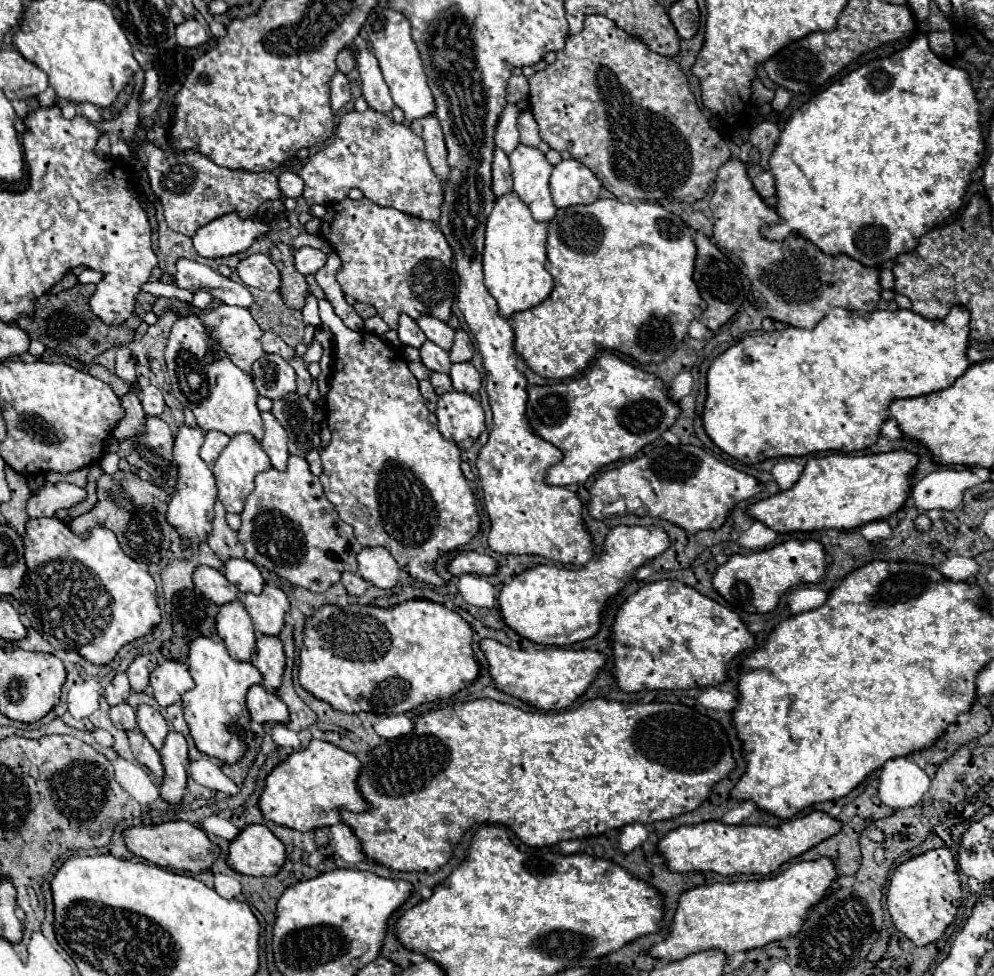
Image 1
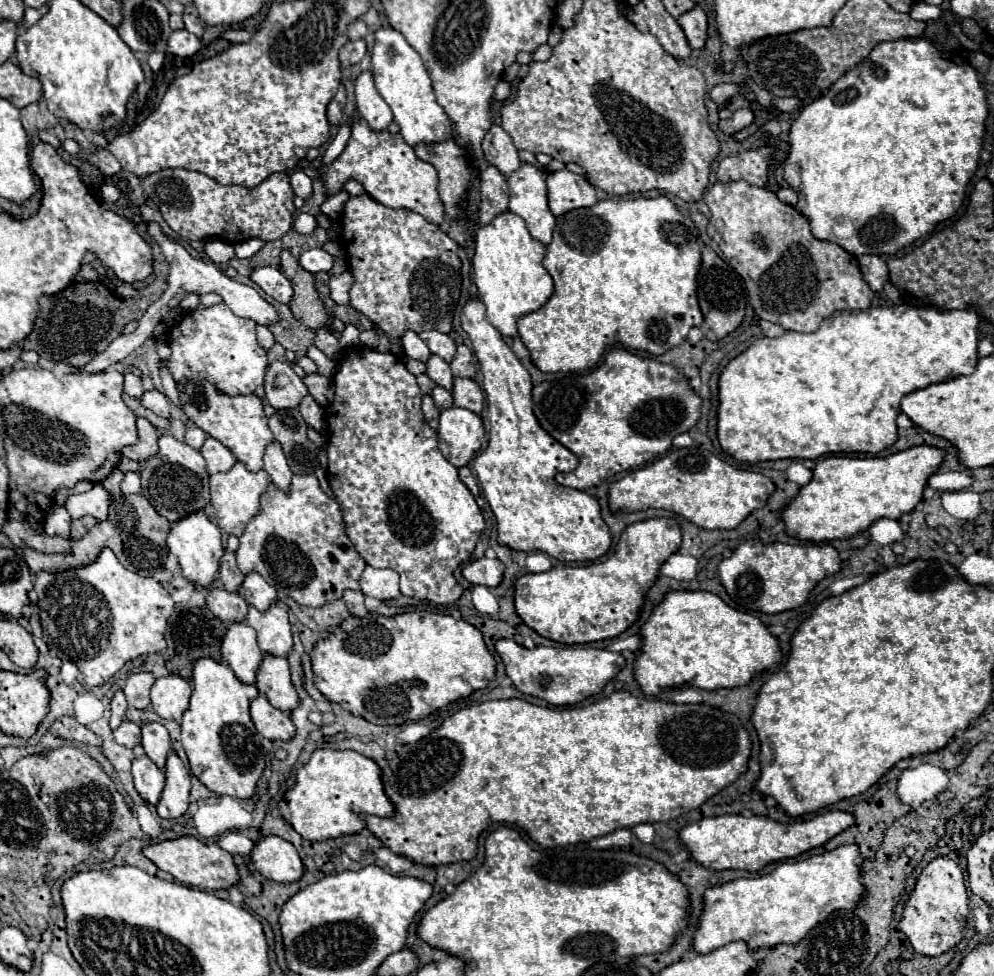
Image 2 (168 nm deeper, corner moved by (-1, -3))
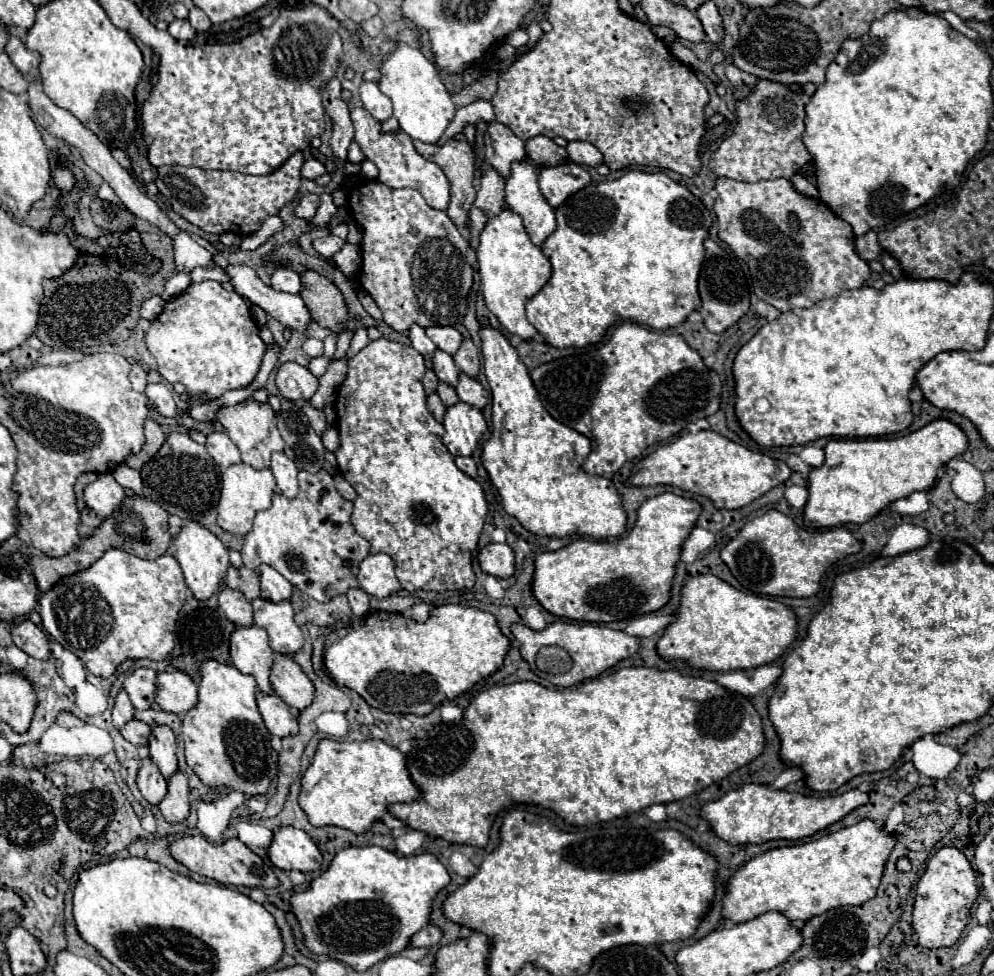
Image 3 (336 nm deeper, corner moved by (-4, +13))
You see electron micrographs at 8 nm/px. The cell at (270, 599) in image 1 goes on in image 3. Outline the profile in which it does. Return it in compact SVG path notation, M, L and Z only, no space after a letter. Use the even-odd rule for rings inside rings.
M255 598L253 602L255 624L265 628L269 634L269 644L279 654L293 656L303 646L303 634L299 626L293 622L293 608L289 600L269 602L263 598Z

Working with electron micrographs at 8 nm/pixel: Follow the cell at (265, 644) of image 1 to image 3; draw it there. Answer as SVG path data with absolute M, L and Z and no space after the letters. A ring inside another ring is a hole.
M277 656L271 668L273 692L291 708L303 710L313 700L313 684L291 656Z

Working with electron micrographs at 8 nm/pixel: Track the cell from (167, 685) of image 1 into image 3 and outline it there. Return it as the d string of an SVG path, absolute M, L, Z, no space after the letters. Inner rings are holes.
M169 670L157 674L155 702L165 712L183 714L197 704L197 686L191 676L181 670Z

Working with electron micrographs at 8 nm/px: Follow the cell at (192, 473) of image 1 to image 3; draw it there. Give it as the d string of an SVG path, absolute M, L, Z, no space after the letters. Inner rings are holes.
M187 520L181 526L181 530L177 532L177 536L173 538L173 544L177 546L177 562L183 570L187 586L193 590L195 598L207 600L219 588L219 584L225 578L225 572L229 568L229 550L227 550L227 546L211 530L207 530L197 520Z

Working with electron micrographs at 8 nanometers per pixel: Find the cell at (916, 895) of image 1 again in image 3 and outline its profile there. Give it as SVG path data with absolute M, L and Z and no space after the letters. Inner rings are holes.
M953 846L937 850L929 862L927 870L917 884L917 896L913 904L913 928L917 932L919 944L925 948L953 946L965 926L971 922L971 906L977 898L977 880L969 860Z

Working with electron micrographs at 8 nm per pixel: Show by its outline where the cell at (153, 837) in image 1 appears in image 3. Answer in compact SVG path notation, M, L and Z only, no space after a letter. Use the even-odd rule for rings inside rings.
M185 836L169 844L171 856L185 864L191 872L197 872L201 876L207 876L211 880L217 880L221 884L231 884L231 886L261 886L261 888L275 888L279 882L273 874L273 870L257 856L253 854L239 838L229 838L221 844L213 844L205 840L203 836Z

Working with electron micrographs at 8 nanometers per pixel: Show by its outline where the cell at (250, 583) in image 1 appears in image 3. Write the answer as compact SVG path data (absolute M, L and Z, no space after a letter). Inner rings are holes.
M261 564L259 570L261 570L259 572L259 576L261 576L261 598L271 600L271 602L291 598L293 586L275 568L271 568L267 564Z

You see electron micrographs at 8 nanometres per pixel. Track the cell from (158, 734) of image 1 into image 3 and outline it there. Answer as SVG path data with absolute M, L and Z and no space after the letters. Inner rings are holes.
M157 724L151 728L149 736L149 750L153 762L157 762L161 774L169 780L177 770L177 756L175 756L175 734L165 724Z

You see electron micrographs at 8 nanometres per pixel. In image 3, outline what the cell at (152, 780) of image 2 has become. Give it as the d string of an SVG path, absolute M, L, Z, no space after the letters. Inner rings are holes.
M151 758L141 760L137 786L149 804L159 804L167 794L167 780L163 780L163 774L159 772L159 768L155 768L155 762Z

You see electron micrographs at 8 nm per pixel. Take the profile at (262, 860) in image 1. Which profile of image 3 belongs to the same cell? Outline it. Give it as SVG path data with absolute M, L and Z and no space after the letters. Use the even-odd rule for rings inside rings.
M283 826L273 832L269 858L281 870L311 872L321 864L321 852L315 842L303 830L293 826Z

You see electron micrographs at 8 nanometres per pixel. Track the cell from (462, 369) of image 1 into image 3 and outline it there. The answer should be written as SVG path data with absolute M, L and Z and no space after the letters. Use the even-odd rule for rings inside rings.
M461 372L455 390L457 390L461 402L467 402L467 404L471 404L471 406L475 406L475 408L483 408L483 406L487 404L489 394L487 394L487 390L481 386L481 382L479 382L477 378L473 378L473 376L467 376L467 374Z

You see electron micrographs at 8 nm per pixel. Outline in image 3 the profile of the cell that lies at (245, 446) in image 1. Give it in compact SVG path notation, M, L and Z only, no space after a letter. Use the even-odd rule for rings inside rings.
M241 462L241 464L233 464L229 468L225 468L223 472L223 488L221 488L221 498L217 504L217 522L223 530L229 530L233 534L247 534L251 530L253 518L261 508L269 508L271 506L271 496L275 494L277 486L275 486L275 478L271 468L251 468L249 464Z

